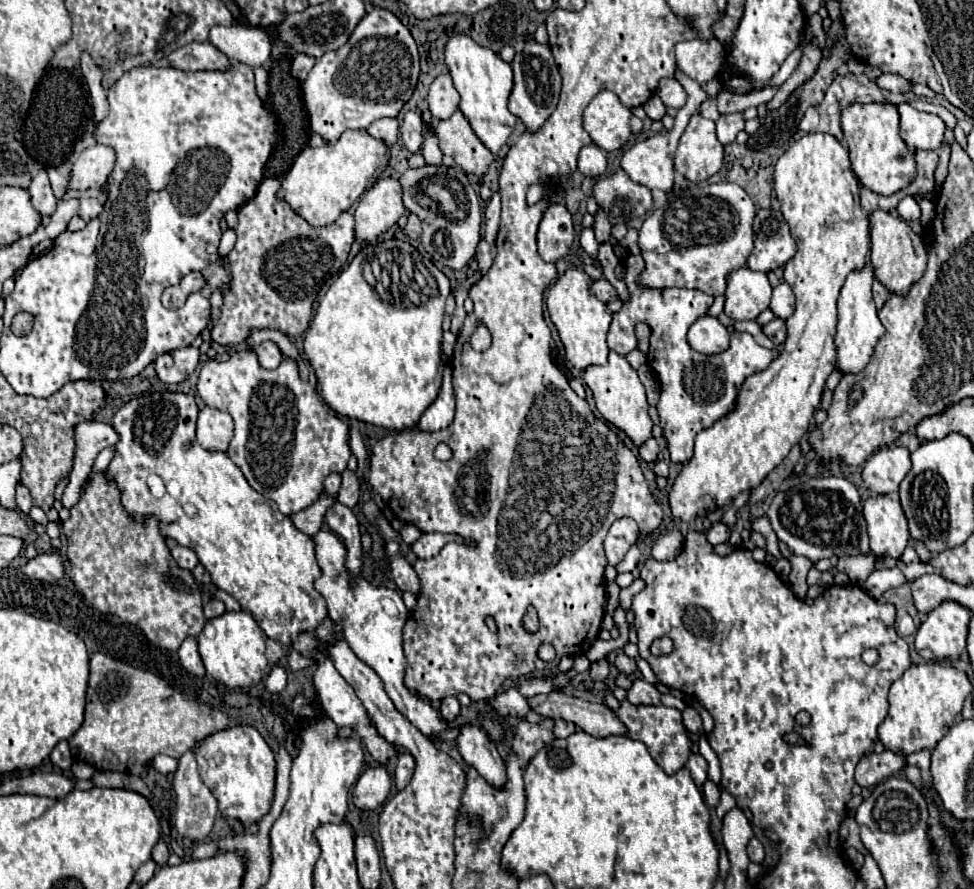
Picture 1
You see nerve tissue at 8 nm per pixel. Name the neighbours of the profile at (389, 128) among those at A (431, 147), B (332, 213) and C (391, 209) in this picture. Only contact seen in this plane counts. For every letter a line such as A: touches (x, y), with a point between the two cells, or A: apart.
A: apart
B: touches (379, 138)
C: apart

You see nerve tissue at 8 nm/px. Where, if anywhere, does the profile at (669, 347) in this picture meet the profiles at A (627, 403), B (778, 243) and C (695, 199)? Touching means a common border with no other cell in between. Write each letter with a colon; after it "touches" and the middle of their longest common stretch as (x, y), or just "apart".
A: touches (617, 352)
B: apart
C: touches (669, 287)

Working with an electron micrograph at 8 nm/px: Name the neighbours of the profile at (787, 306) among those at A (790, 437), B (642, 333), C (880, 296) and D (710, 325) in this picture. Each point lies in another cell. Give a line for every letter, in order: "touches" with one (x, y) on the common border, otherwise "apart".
A: touches (794, 297)
B: apart
C: apart
D: apart

